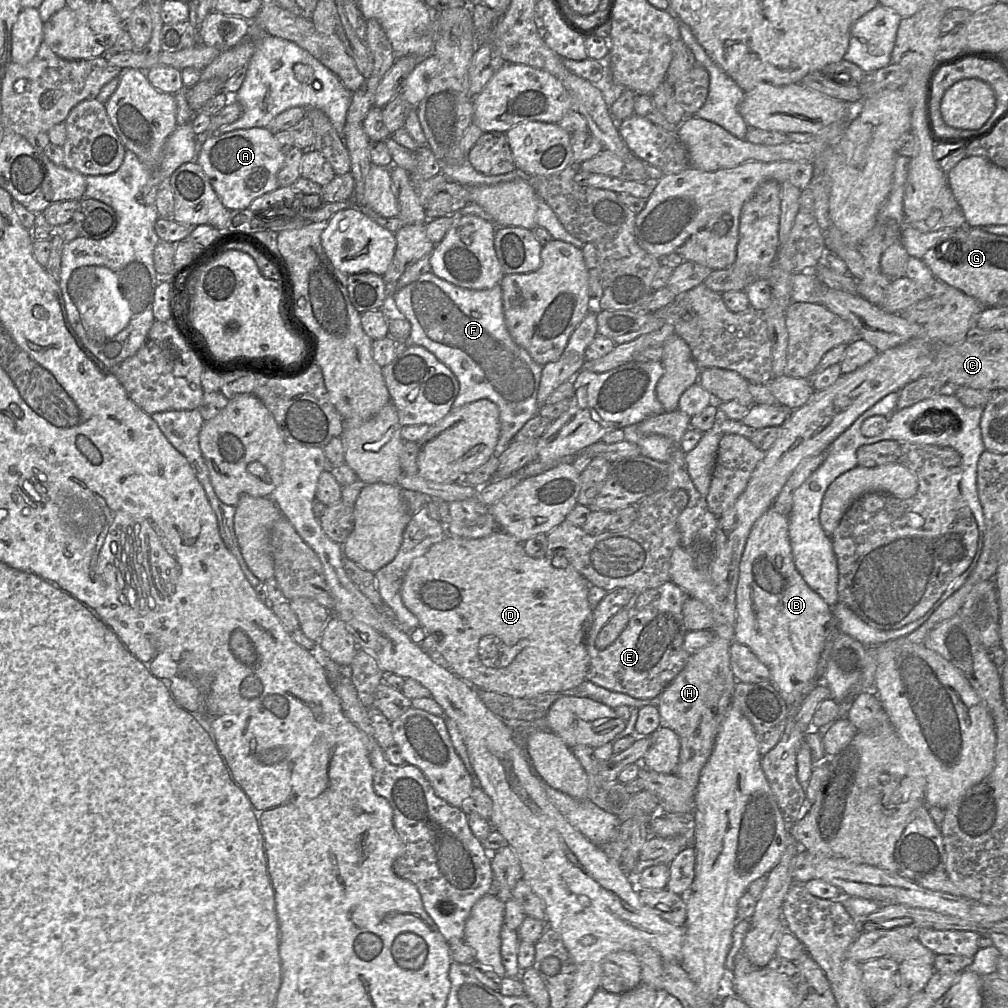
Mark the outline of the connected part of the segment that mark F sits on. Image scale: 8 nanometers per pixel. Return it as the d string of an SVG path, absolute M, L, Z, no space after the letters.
M430 271L392 295L394 311L410 322L410 344L429 350L456 376L459 392L452 409L479 399L488 399L495 403L500 420L499 448L507 446L524 424L538 413L540 406L537 393L543 366L535 363L527 351L513 341L505 322L500 283L490 289L463 288L437 277Z

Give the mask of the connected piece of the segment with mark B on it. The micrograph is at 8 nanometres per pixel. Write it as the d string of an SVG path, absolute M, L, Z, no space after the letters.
M771 506L771 508L769 508L761 517L758 518L758 520L754 523L754 525L751 528L751 531L750 531L749 536L746 541L742 559L740 562L740 575L739 575L737 589L736 589L736 625L735 625L735 639L734 640L743 644L743 645L746 645L759 658L759 660L767 666L767 668L770 672L770 676L771 676L771 683L774 685L774 687L780 693L780 695L783 698L786 705L788 707L797 708L797 707L800 707L804 698L811 692L811 690L815 687L815 685L817 683L820 683L820 682L816 682L817 664L820 659L820 655L823 650L825 641L826 641L827 637L831 634L831 629L832 629L832 627L835 627L836 623L834 622L834 616L833 616L833 612L831 610L832 608L825 603L823 598L818 593L816 593L814 590L812 590L806 584L806 582L804 581L804 579L802 578L802 576L800 575L798 570L796 569L793 554L792 554L791 544L790 544L790 540L789 540L788 525L789 525L789 516L784 516L784 515L776 512Z

